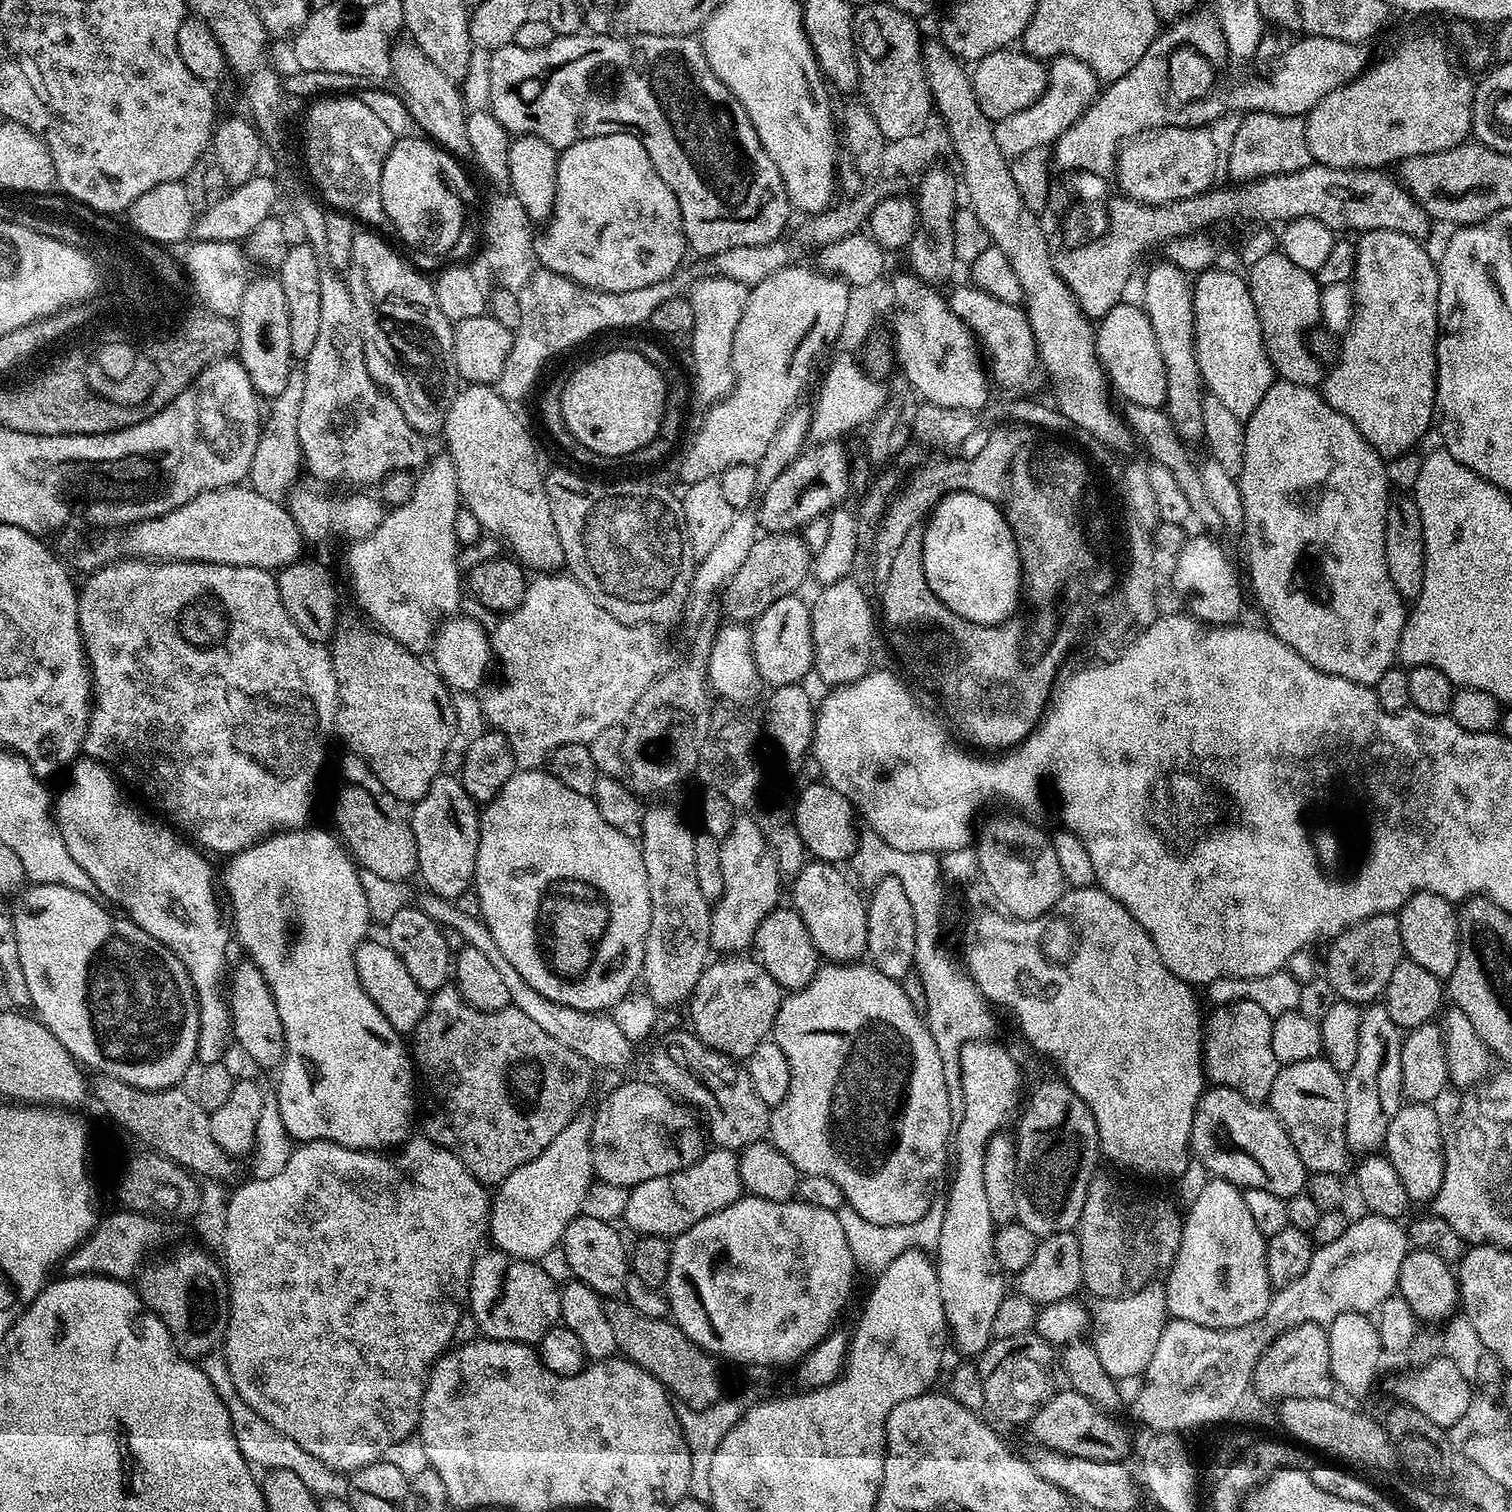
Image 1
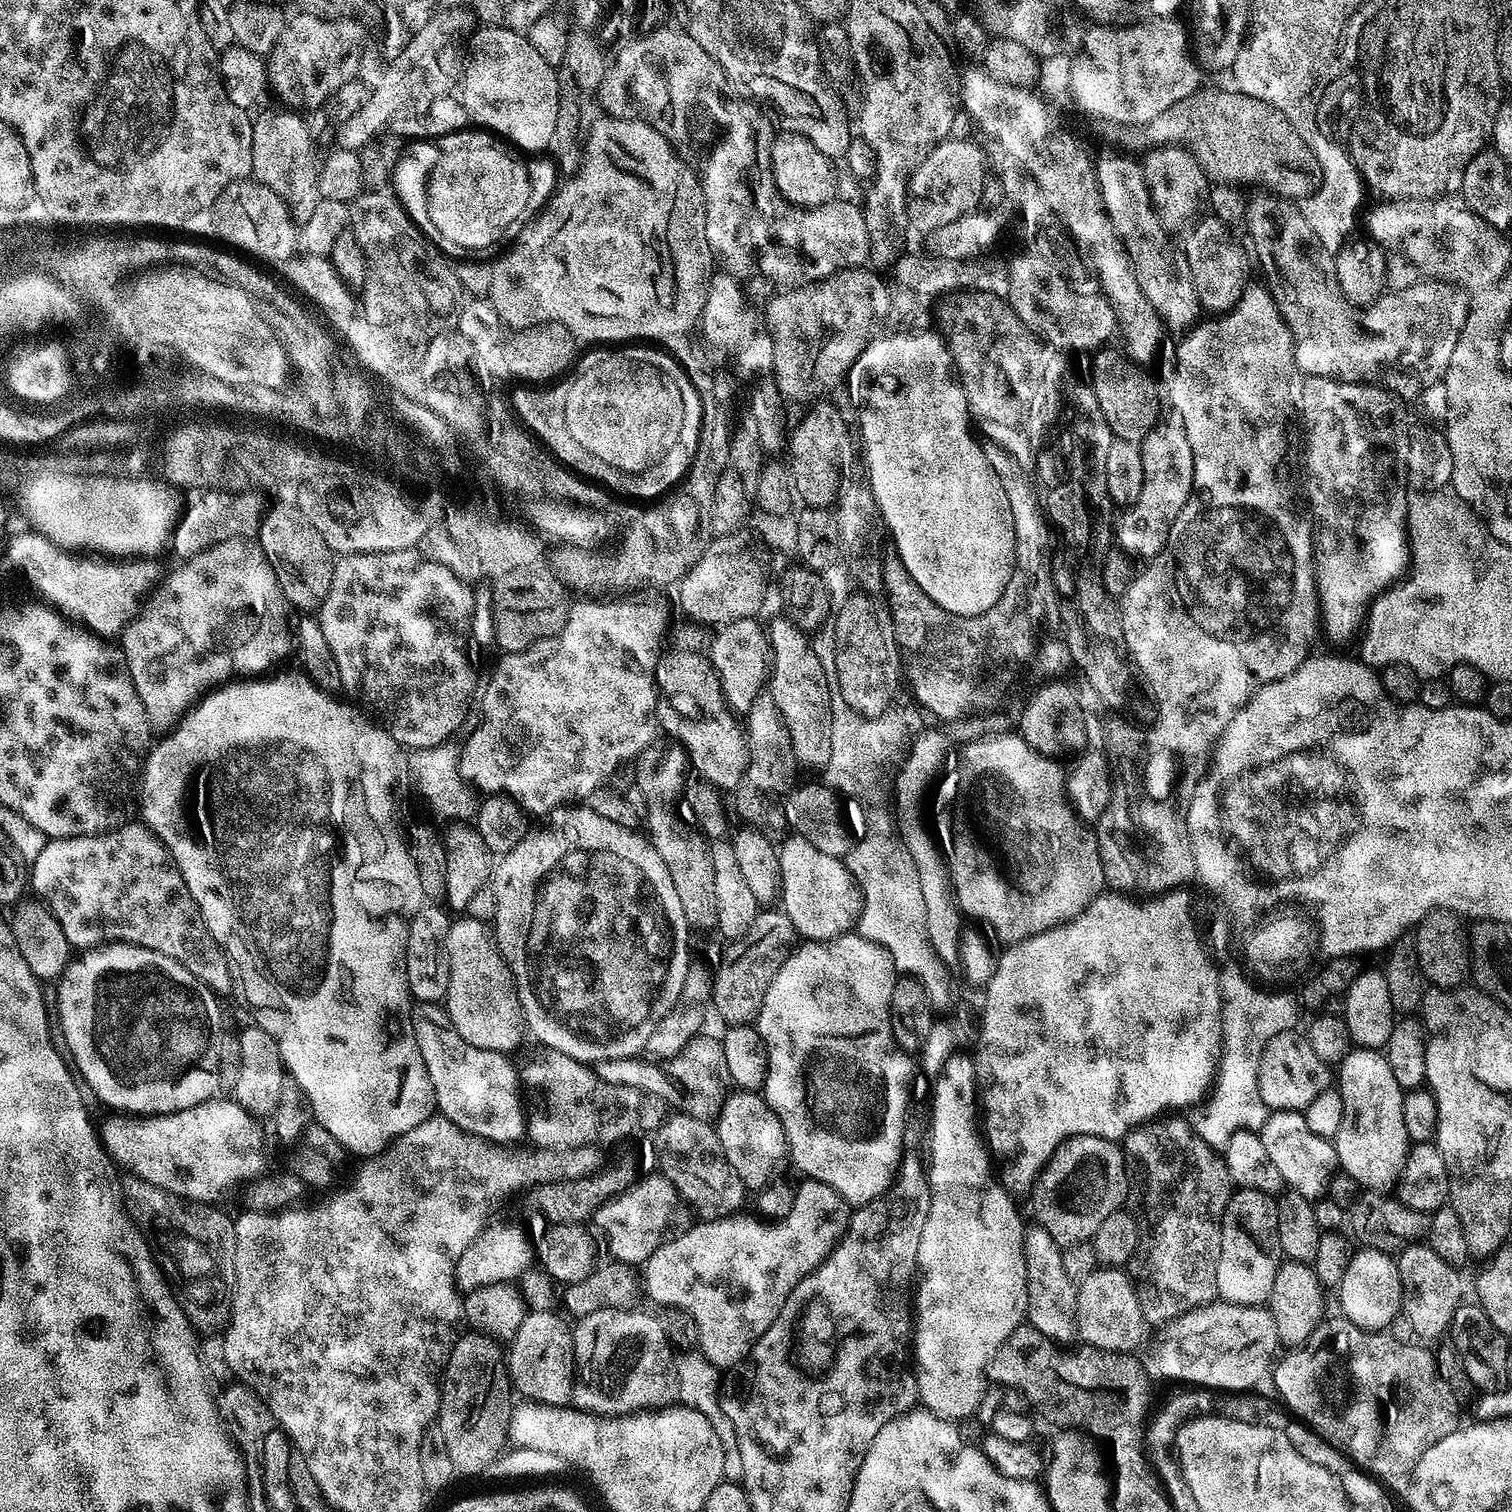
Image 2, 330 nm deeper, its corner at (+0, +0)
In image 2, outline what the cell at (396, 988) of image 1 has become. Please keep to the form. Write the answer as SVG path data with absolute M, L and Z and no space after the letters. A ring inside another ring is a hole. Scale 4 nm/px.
M413 1003L410 1008L410 1027L414 1034L414 1042L418 1042L418 1054L422 1054L422 1062L426 1066L426 1074L430 1074L430 1086L434 1090L436 1107L439 1115L445 1120L454 1122L463 1132L477 1136L497 1146L515 1145L515 1140L525 1135L526 1116L524 1120L524 1104L520 1101L522 1081L516 1066L512 1066L509 1057L502 1052L478 1050L478 1046L470 1046L454 1030L447 1011L440 1004Z

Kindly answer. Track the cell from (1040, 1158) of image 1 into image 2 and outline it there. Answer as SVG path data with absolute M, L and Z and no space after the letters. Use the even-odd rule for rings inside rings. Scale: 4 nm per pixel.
M1075 1136L1062 1141L1036 1175L1030 1193L1032 1216L1053 1245L1083 1245L1106 1218L1121 1211L1126 1200L1124 1157L1112 1148L1109 1141L1096 1136Z

